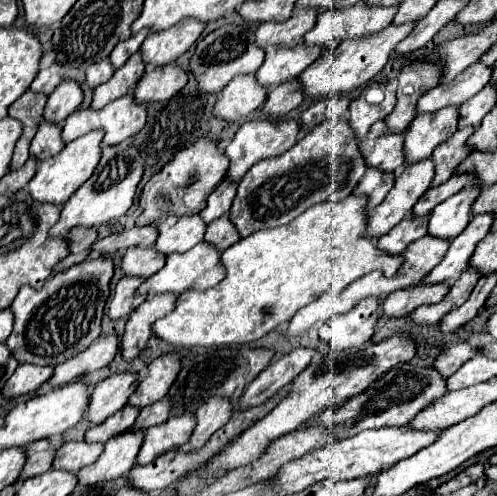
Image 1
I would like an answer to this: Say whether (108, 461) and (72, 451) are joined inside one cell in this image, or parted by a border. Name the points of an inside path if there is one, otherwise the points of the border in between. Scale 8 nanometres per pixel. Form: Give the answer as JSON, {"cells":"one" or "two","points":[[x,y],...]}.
{"cells":"two","points":[[77,473],[79,473],[84,467],[94,464],[99,459],[99,456],[103,453],[103,450],[105,449],[104,443]]}

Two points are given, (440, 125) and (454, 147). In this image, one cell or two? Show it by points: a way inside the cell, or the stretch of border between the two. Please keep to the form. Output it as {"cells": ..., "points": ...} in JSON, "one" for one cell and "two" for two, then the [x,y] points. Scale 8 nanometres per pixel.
{"cells":"two","points":[[431,157],[435,148],[445,142],[445,140],[448,140],[458,129]]}

